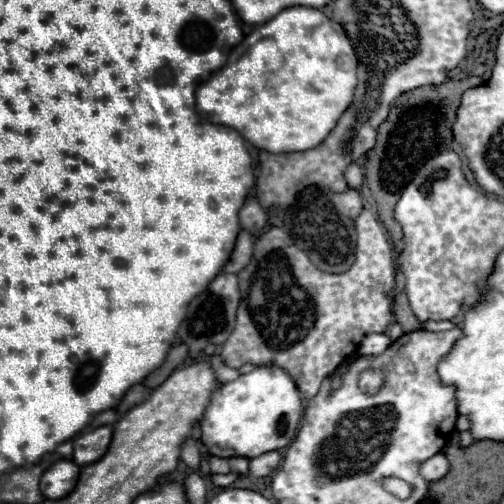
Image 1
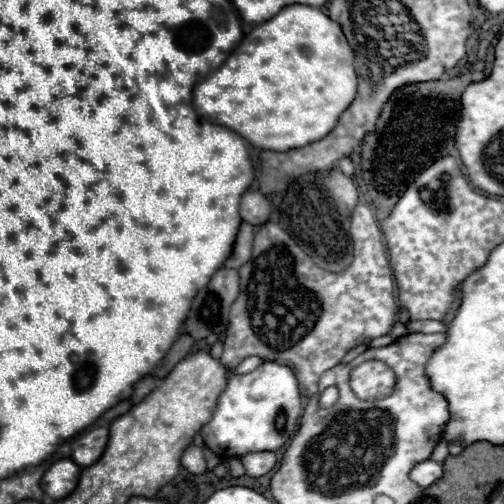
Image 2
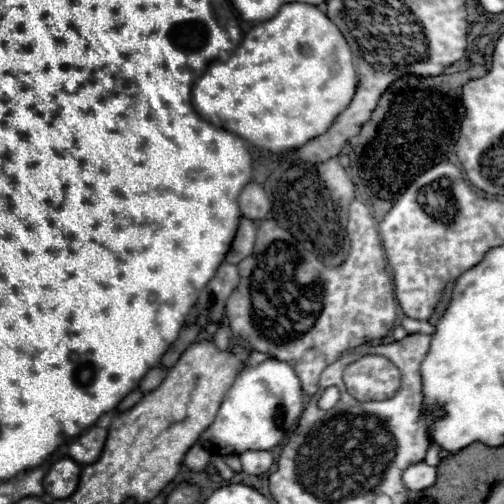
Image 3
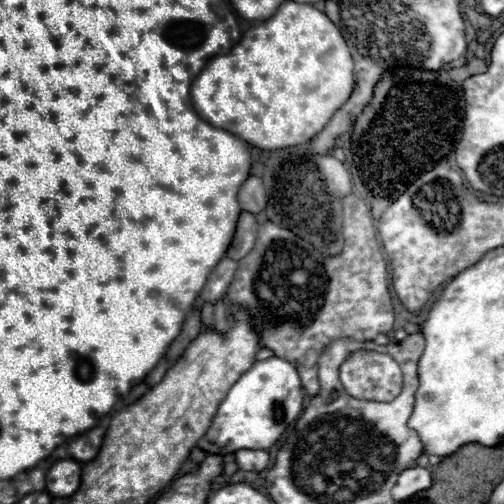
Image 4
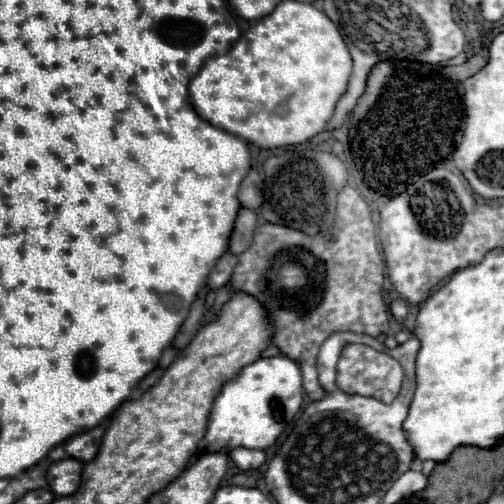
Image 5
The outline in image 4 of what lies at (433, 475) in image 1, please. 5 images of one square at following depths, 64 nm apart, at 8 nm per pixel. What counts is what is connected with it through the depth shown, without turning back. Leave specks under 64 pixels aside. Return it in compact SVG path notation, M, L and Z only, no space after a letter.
M418 466L408 468L408 470L404 470L400 474L396 486L392 488L392 498L396 502L406 500L406 498L414 496L420 490L430 488L430 484L432 484L432 476L430 476L430 470L428 468L418 468Z

